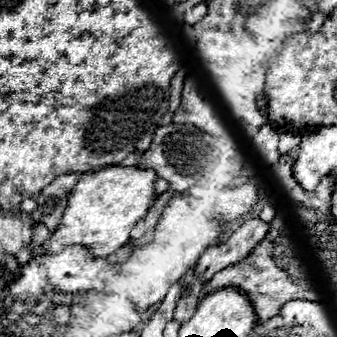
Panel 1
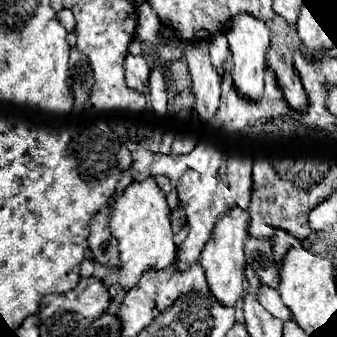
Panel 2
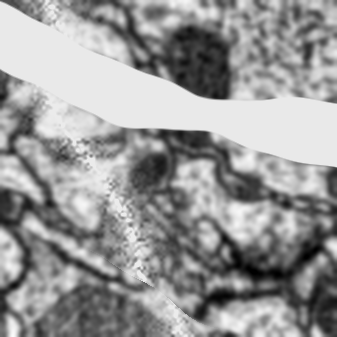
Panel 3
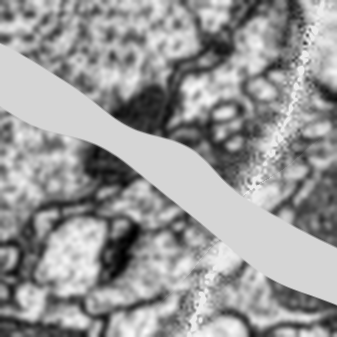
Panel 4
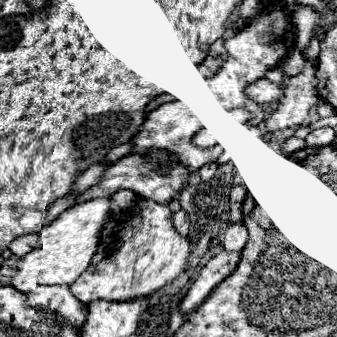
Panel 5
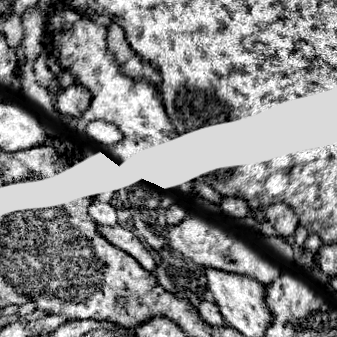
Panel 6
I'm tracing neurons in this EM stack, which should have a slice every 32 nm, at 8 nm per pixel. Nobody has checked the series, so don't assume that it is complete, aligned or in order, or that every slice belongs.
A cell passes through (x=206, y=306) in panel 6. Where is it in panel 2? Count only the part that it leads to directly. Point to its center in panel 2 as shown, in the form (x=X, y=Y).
(x=271, y=298)

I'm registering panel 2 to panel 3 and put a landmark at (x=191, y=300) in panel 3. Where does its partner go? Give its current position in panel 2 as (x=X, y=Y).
(x=196, y=59)

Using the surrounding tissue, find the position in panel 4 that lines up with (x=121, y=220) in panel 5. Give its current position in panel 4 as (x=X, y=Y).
(x=113, y=248)

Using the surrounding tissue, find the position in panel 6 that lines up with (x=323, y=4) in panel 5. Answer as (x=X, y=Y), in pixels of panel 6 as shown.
(x=10, y=2)

